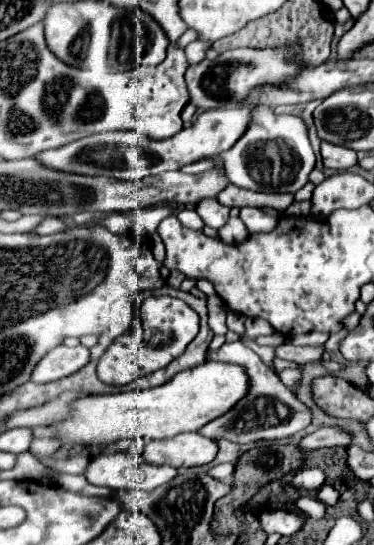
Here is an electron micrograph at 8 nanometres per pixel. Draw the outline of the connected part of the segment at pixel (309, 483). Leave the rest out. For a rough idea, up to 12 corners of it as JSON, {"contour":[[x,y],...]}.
{"contour":[[315,468],[299,470],[291,485],[300,491],[317,491],[326,480]]}

